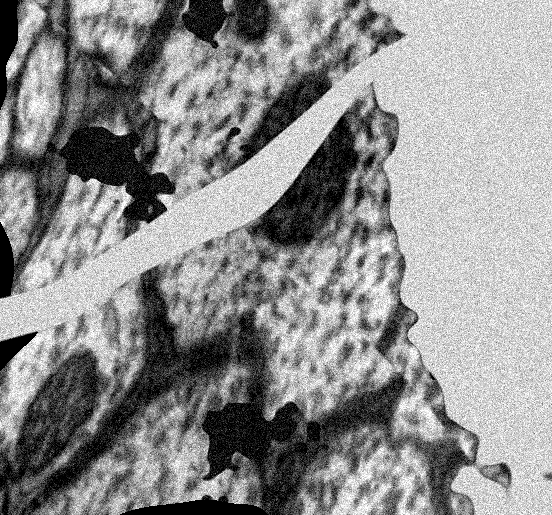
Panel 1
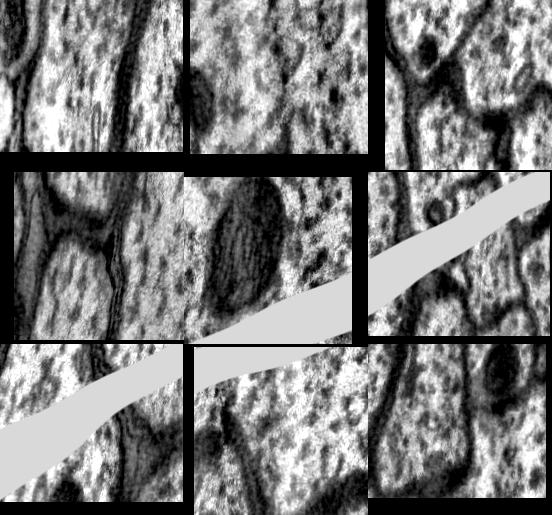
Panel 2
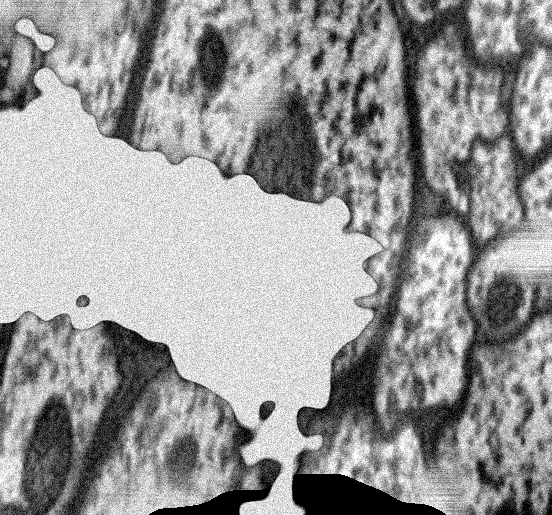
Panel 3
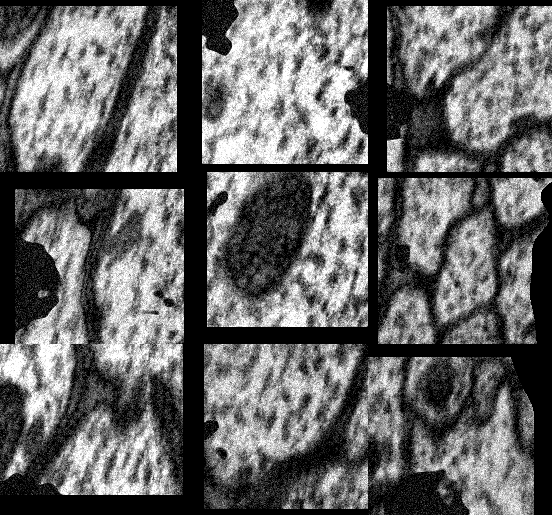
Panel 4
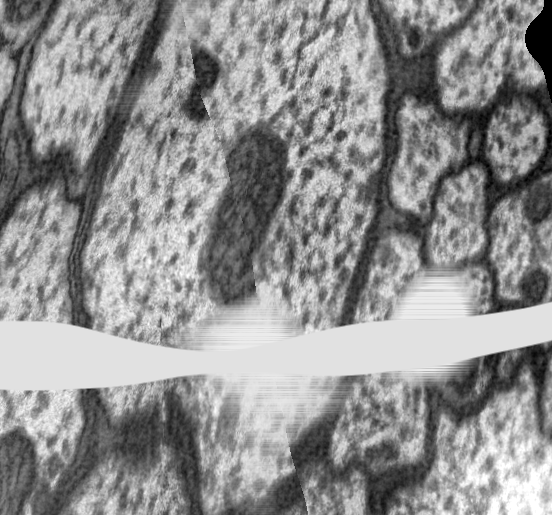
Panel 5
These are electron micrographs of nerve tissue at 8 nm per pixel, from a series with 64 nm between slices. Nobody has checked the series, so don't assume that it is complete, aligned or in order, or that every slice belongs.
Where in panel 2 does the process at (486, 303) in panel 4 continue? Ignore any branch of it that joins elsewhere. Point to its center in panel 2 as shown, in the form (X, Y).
(492, 265)

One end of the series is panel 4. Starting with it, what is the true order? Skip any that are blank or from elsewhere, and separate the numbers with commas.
4, 5, 1, 2, 3

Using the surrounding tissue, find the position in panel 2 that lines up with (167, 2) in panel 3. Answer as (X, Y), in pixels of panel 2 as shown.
(138, 29)

